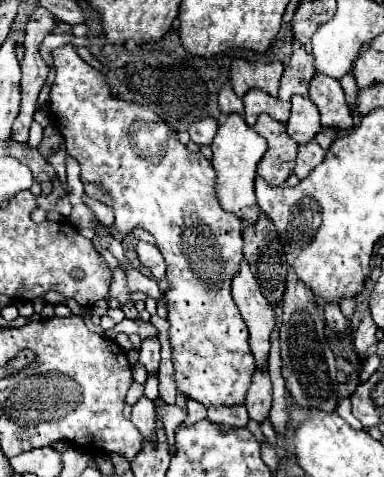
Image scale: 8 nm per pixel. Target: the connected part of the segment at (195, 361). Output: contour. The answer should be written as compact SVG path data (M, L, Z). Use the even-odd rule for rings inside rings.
M73 45L53 49L51 57L57 69L51 87L51 111L55 115L55 125L65 137L67 153L81 165L81 181L97 183L109 191L115 211L115 229L121 235L129 235L135 227L141 227L155 237L155 243L165 257L165 305L169 313L169 341L177 391L205 407L243 405L255 373L255 359L247 343L249 333L231 297L231 281L243 261L243 223L235 215L223 211L217 203L215 171L211 161L201 153L191 153L177 139L177 133L147 107L113 99L113 95L109 95L109 87L105 87L105 77L95 67L87 65L75 53Z

